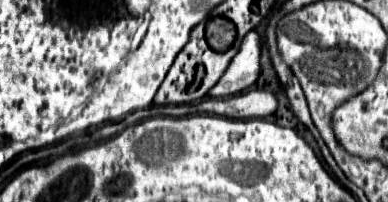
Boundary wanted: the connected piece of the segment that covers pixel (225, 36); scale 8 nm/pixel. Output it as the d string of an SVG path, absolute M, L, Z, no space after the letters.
M212 17L206 23L206 39L210 47L216 47L216 51L226 51L234 41L234 23L226 17Z

